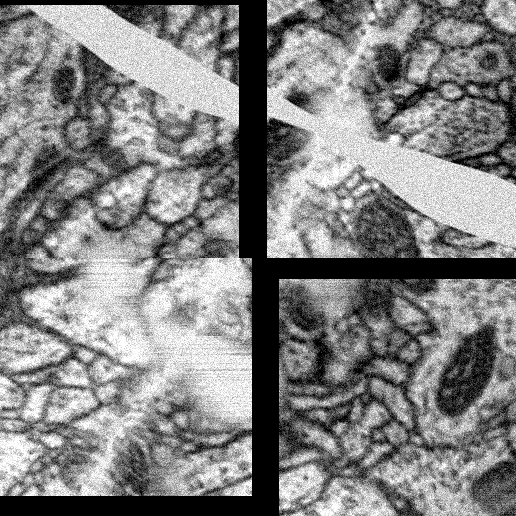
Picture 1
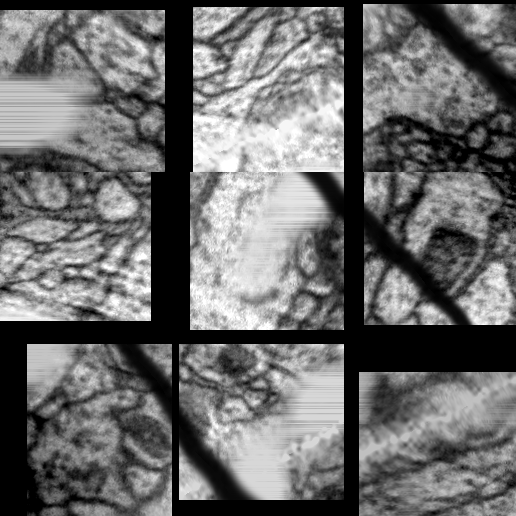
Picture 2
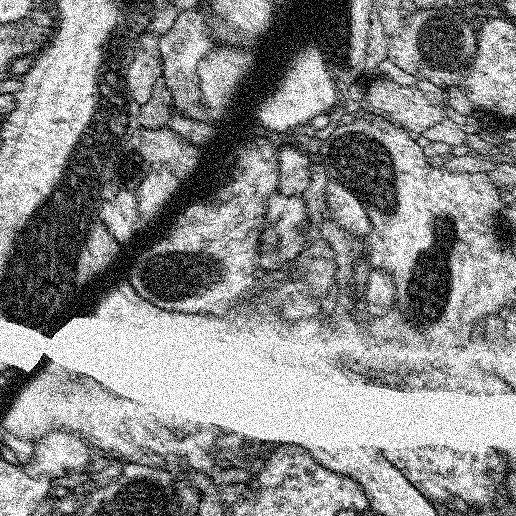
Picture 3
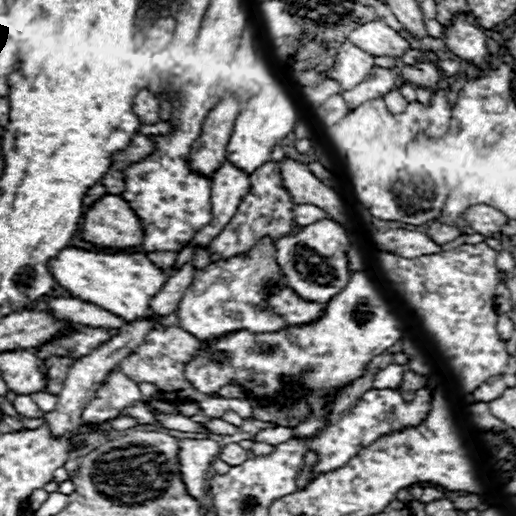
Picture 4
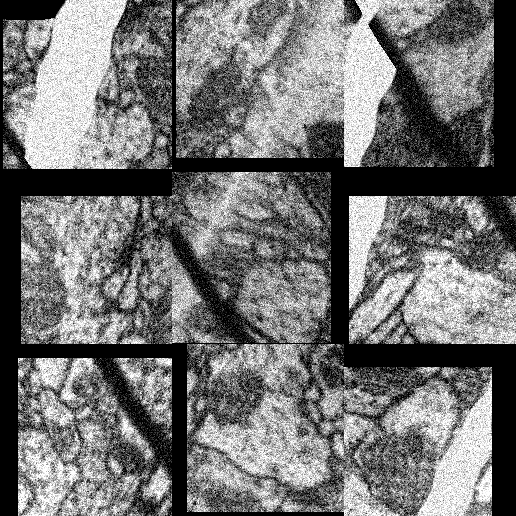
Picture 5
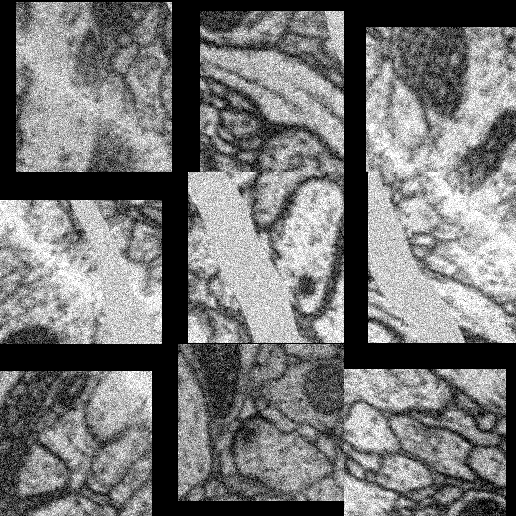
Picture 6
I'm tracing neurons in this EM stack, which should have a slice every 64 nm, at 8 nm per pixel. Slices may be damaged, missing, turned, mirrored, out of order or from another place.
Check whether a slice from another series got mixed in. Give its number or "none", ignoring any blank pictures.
5

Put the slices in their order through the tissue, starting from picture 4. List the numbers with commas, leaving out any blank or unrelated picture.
4, 2, 1, 6, 3

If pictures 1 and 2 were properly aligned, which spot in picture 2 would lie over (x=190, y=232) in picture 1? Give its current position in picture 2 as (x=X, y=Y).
(x=98, y=356)

